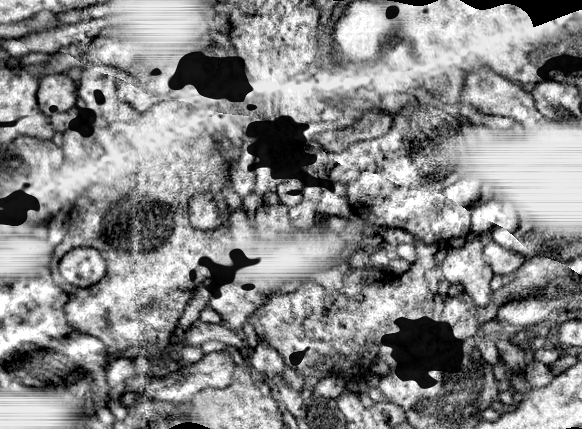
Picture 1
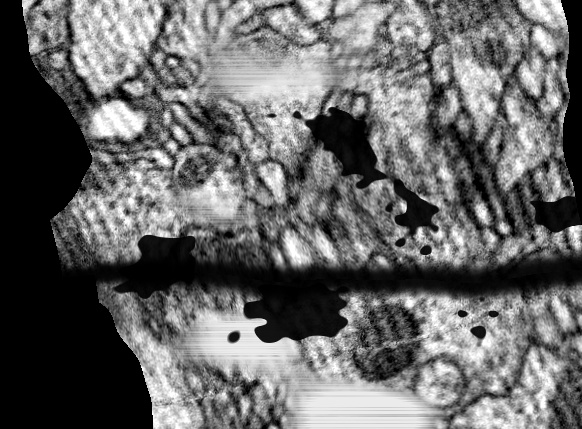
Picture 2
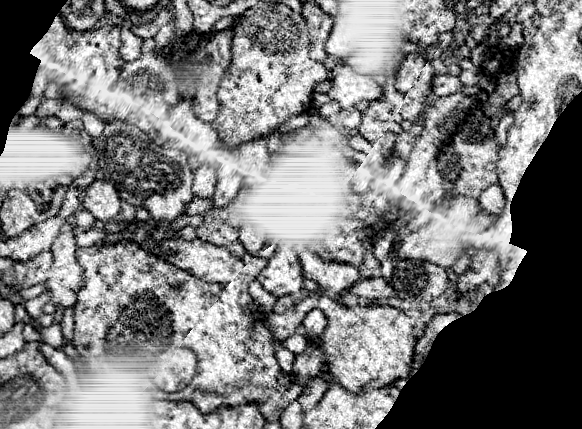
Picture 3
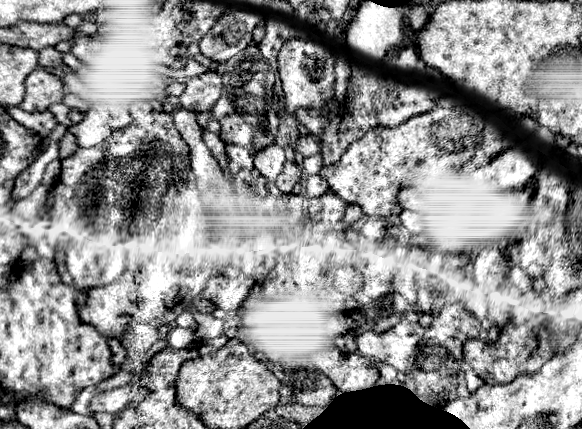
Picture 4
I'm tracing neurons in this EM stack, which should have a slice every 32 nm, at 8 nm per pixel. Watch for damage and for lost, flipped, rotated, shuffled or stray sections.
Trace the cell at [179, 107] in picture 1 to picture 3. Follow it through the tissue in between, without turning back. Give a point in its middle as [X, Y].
[67, 276]

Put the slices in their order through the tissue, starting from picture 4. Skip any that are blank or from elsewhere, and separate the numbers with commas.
4, 3, 2, 1

